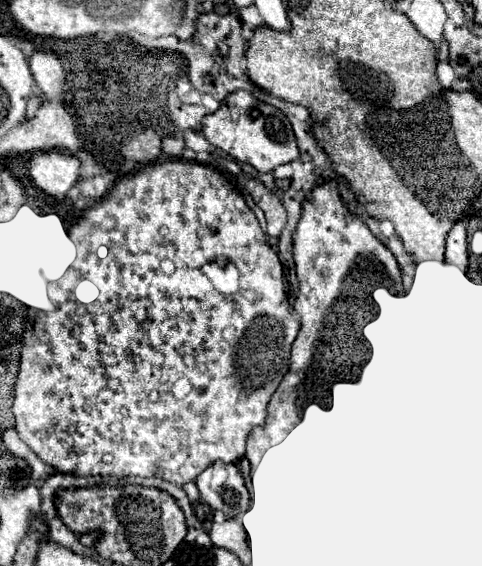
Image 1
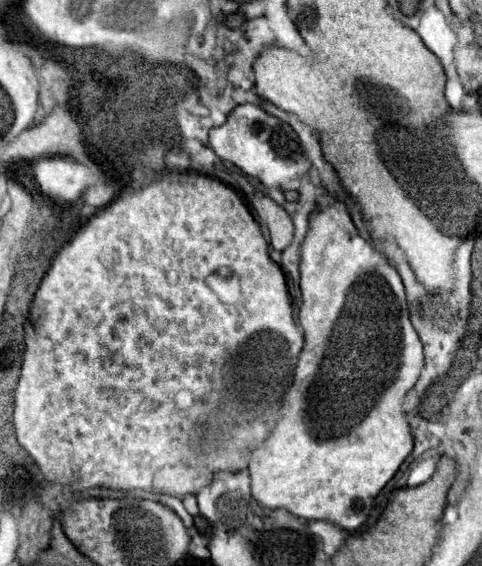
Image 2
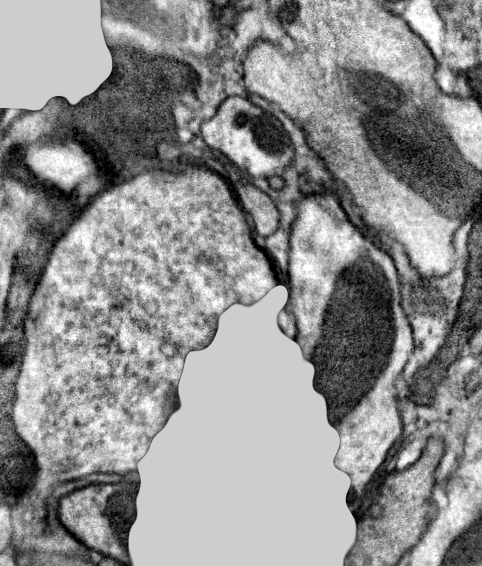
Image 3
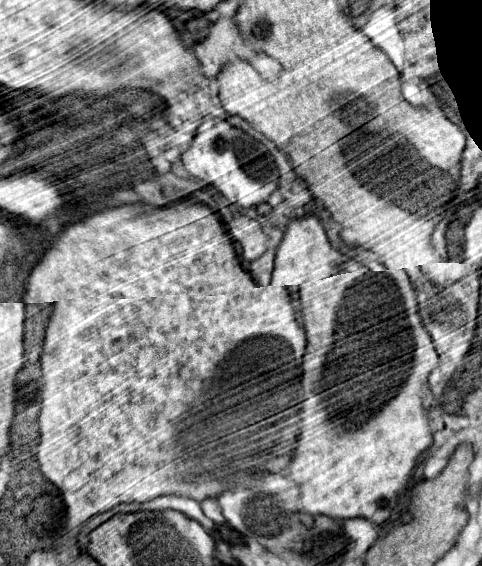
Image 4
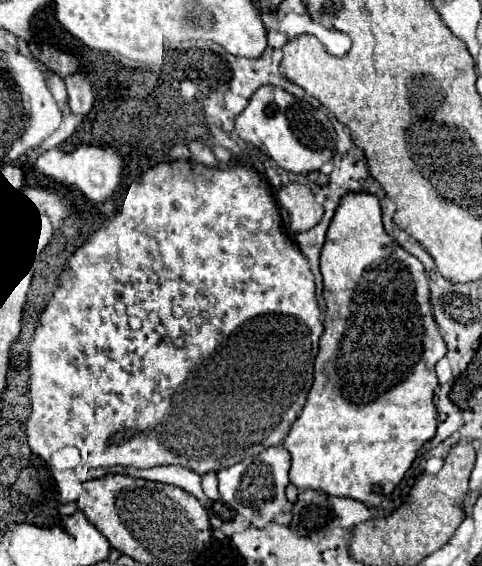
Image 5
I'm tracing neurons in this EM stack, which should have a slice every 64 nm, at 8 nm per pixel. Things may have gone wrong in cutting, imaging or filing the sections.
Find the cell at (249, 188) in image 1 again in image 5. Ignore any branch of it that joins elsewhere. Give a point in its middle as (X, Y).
(304, 211)

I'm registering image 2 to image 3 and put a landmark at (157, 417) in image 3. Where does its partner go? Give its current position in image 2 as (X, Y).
(161, 436)

